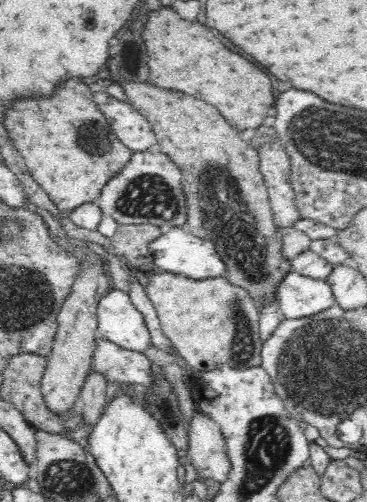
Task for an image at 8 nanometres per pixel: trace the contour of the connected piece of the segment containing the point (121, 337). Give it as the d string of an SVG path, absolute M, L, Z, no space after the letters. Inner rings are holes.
M110 289L96 313L98 335L124 350L143 354L153 345L144 314L121 289Z

